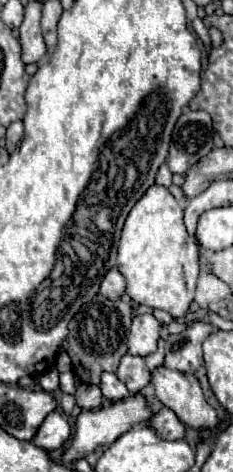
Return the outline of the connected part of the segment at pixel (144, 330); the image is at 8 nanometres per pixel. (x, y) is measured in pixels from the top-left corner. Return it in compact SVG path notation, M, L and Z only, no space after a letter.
M136 315L128 337L128 353L146 357L156 351L160 339L160 323L152 315Z

